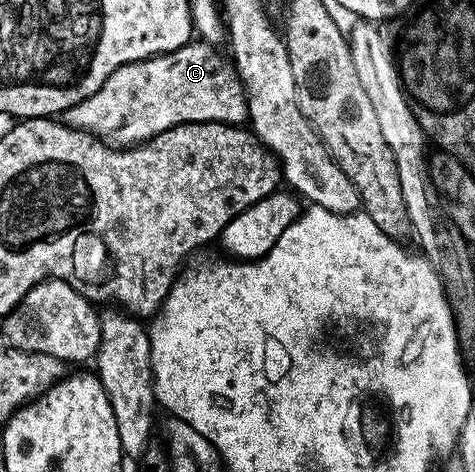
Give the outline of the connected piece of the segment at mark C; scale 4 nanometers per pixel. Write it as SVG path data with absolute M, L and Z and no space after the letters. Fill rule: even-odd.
M193 40L169 54L128 62L115 70L94 96L86 96L86 100L65 110L62 121L65 126L85 130L93 138L117 148L147 142L155 134L184 122L243 123L248 117L244 83L215 52L211 45Z

